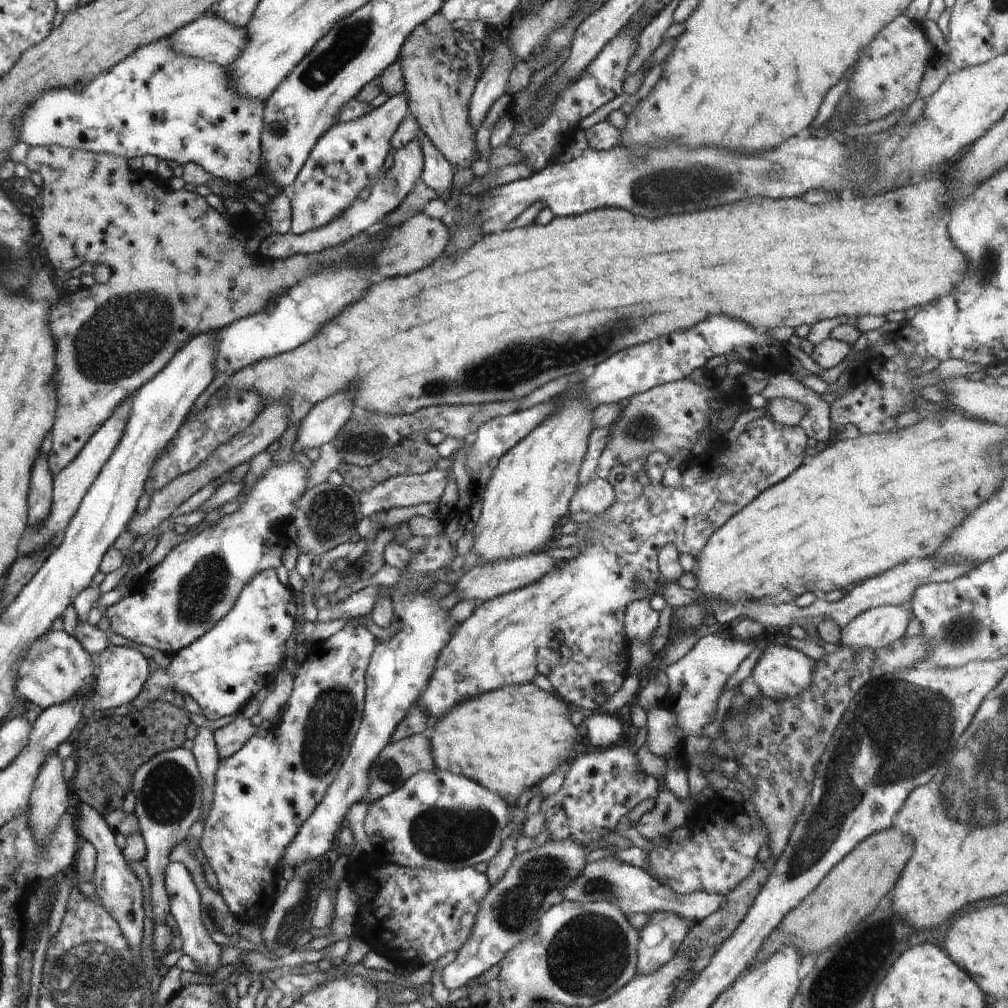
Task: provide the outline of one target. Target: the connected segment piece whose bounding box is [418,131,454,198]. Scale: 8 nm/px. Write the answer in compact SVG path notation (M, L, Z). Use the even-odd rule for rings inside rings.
M420 131L420 148L423 152L423 169L421 181L430 186L434 192L442 194L444 198L450 194L450 184L454 178L454 168L450 166L450 162L444 159L444 156L436 150L436 146L432 146L432 142L428 140L428 136Z

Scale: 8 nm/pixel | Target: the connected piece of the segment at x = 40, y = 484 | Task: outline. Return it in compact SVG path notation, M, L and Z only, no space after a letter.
M42 454L33 467L33 480L30 487L30 528L44 522L44 518L50 514L50 506L53 495L53 476L50 472L48 458Z

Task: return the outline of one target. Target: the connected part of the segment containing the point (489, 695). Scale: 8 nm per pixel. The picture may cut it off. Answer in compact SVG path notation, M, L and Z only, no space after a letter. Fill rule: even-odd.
M534 681L528 684L521 685L510 685L504 686L504 688L499 688L498 690L493 690L492 692L486 692L486 694L480 694L480 696L474 696L474 698L468 698L466 702L460 702L456 704L444 718L440 718L432 723L432 728L434 734L430 735L430 746L432 746L432 756L434 756L434 764L436 764L436 769L438 771L450 771L457 775L465 776L466 778L475 780L478 784L481 784L486 790L498 794L500 798L508 801L511 798L519 798L524 792L536 788L542 780L546 780L550 774L556 772L556 768L560 766L565 766L569 763L571 759L571 752L575 749L578 744L578 739L581 742L582 735L585 734L583 730L583 725L576 726L571 722L570 716L574 709L572 706L568 705L566 702L562 701L556 695L545 692L544 690L537 687Z

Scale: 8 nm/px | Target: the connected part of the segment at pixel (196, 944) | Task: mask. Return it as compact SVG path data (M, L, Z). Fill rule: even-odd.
M170 861L165 868L165 886L170 900L170 913L174 916L178 930L180 930L182 939L182 950L188 954L198 968L202 970L202 974L213 974L220 964L224 963L222 959L223 953L220 950L218 943L214 942L209 936L204 924L202 924L202 903L200 900L200 893L196 888L194 879L184 863L178 861Z

